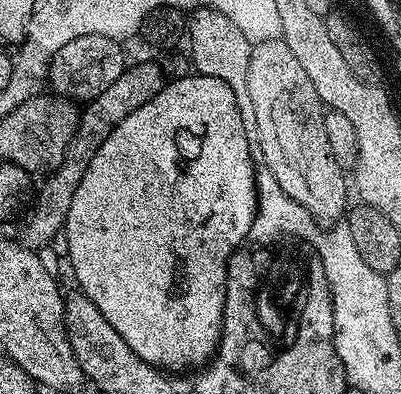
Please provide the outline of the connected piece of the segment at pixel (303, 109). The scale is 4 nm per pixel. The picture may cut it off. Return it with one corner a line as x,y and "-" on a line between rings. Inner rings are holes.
280,36
257,43
251,49
248,60
248,96
252,100
252,109
256,112
252,130
256,135
257,149
258,146
262,149
261,161
271,170
284,193
293,202
304,207
315,223
337,223
348,210
348,203
346,204
348,178
340,168
340,164
332,160
332,148
328,148
328,136
324,132
326,110
320,96
316,96
312,80
308,80
304,68
300,68
300,62
296,60
296,56
292,56
292,48
288,48
288,44

